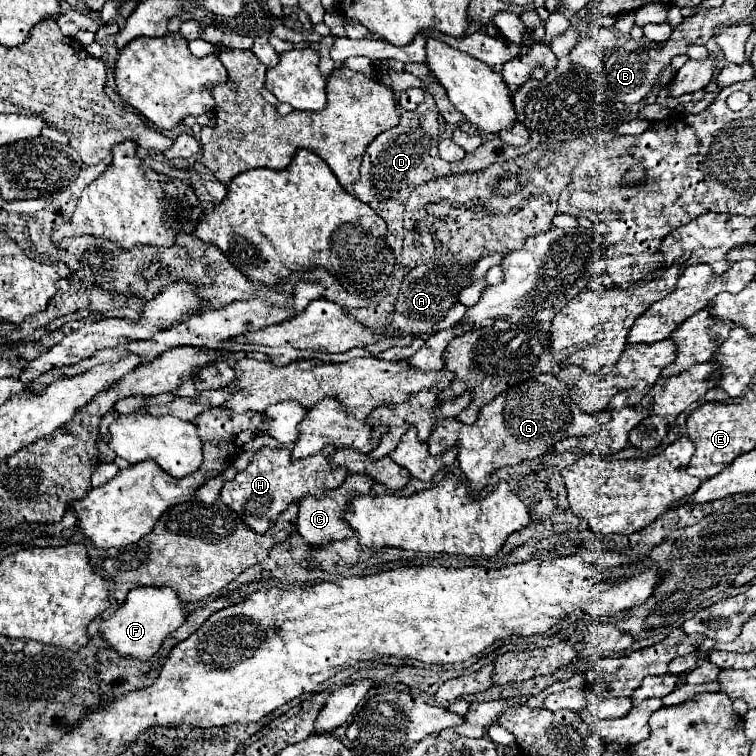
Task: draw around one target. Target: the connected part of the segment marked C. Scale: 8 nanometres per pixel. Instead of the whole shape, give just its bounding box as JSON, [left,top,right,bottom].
[297,475,373,547]

